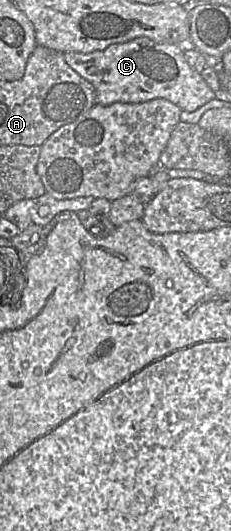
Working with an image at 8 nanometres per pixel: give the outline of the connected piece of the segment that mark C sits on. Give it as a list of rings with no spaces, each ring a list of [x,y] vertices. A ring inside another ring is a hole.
[[[139,37],[91,53],[64,52],[66,63],[95,88],[95,103],[141,103],[162,98],[193,112],[214,99],[215,92],[187,63],[182,46]]]

